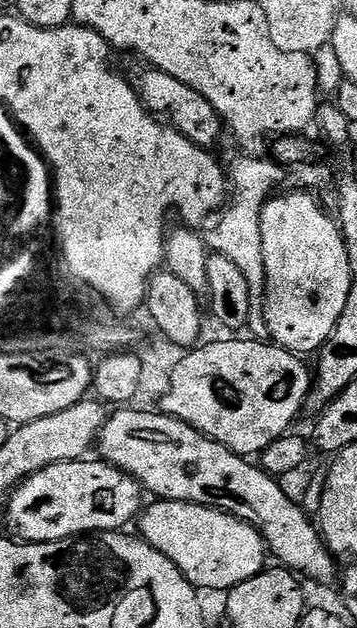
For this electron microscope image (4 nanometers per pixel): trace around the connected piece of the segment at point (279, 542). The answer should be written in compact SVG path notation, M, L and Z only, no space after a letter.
M123 407L112 412L99 432L97 453L102 460L114 469L127 473L148 494L165 501L188 501L194 505L204 505L210 509L220 509L222 513L233 515L245 523L249 523L257 530L261 530L263 540L267 542L270 556L275 557L280 566L290 569L292 573L308 582L320 581L327 585L335 577L335 561L327 542L323 540L318 528L313 524L312 518L303 509L302 504L282 491L276 478L269 476L262 467L255 465L254 460L234 453L229 447L209 439L203 433L175 417L168 417L162 411L142 413L132 407Z

